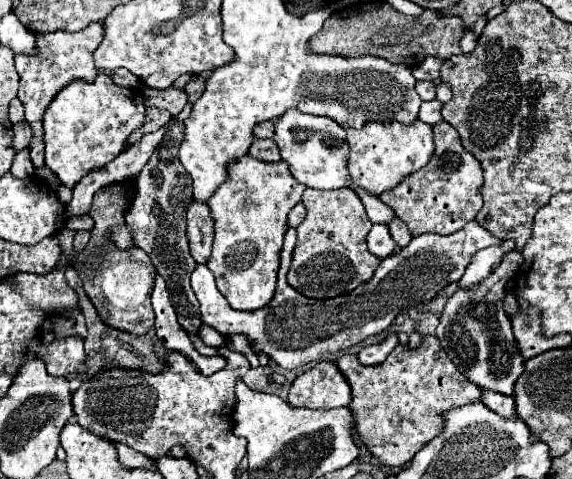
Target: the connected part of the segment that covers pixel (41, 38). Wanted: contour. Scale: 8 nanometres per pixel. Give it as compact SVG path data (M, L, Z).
M96 21L90 23L86 29L76 33L66 31L54 31L54 33L36 33L36 51L32 55L16 55L16 71L20 75L20 89L18 99L22 101L26 113L24 119L32 127L32 141L30 141L30 157L34 167L44 167L44 129L42 129L42 117L50 101L70 83L76 79L82 81L94 81L96 79L96 67L92 53L104 39L104 23Z

